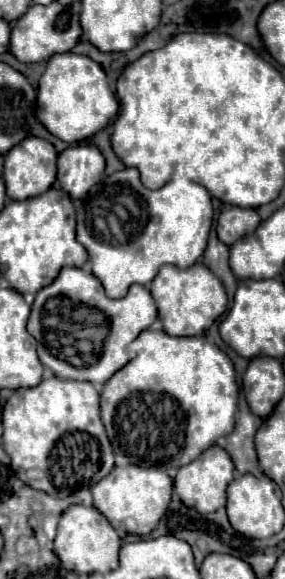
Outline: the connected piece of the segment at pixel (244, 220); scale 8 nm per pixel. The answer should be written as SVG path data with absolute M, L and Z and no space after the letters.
M228 207L220 213L218 219L218 239L226 245L232 245L246 233L254 233L254 229L260 223L260 215L256 209L242 209L242 207Z

